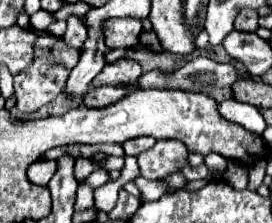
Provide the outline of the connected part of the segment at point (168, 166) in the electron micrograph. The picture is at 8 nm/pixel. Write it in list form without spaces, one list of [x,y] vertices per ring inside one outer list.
[[[176,139],[158,141],[152,149],[138,155],[138,165],[144,179],[164,179],[188,165],[188,151]]]

